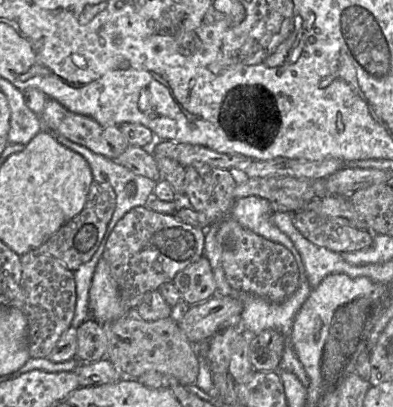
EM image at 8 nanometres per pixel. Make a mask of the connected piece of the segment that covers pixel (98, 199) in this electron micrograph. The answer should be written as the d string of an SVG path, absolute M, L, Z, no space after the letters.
M92 181L83 209L71 220L61 226L41 246L20 256L22 265L26 265L41 254L48 254L62 262L70 271L75 271L81 264L88 262L97 251L115 209L116 195L108 182Z

